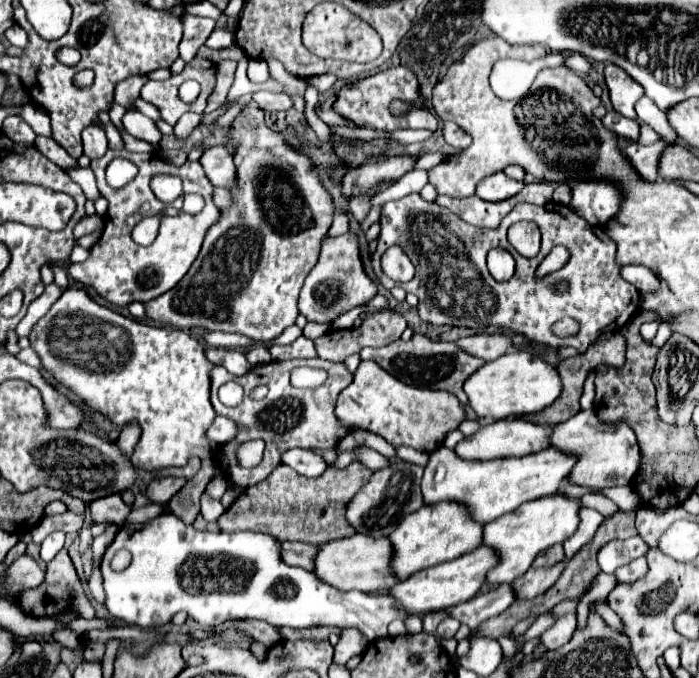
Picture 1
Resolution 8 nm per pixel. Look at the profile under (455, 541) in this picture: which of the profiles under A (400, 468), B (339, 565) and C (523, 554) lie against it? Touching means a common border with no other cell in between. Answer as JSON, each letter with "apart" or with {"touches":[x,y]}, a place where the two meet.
{"A":{"touches":[403,518]},"B":{"touches":[390,560]},"C":{"touches":[481,534]}}

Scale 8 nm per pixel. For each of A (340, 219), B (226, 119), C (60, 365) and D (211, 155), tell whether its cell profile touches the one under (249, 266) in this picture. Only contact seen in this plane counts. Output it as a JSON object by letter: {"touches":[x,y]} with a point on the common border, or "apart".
{"A":{"touches":[331,225]},"B":{"touches":[237,114]},"C":{"touches":[181,328]},"D":{"touches":[234,168]}}

